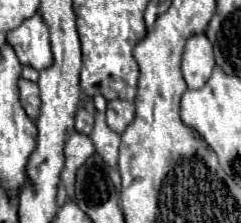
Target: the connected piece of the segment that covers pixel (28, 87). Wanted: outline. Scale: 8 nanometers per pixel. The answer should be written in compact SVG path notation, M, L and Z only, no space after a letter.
M19 80L19 94L21 94L21 104L27 112L27 116L35 122L39 118L39 108L41 108L41 98L39 98L39 86L35 82Z

